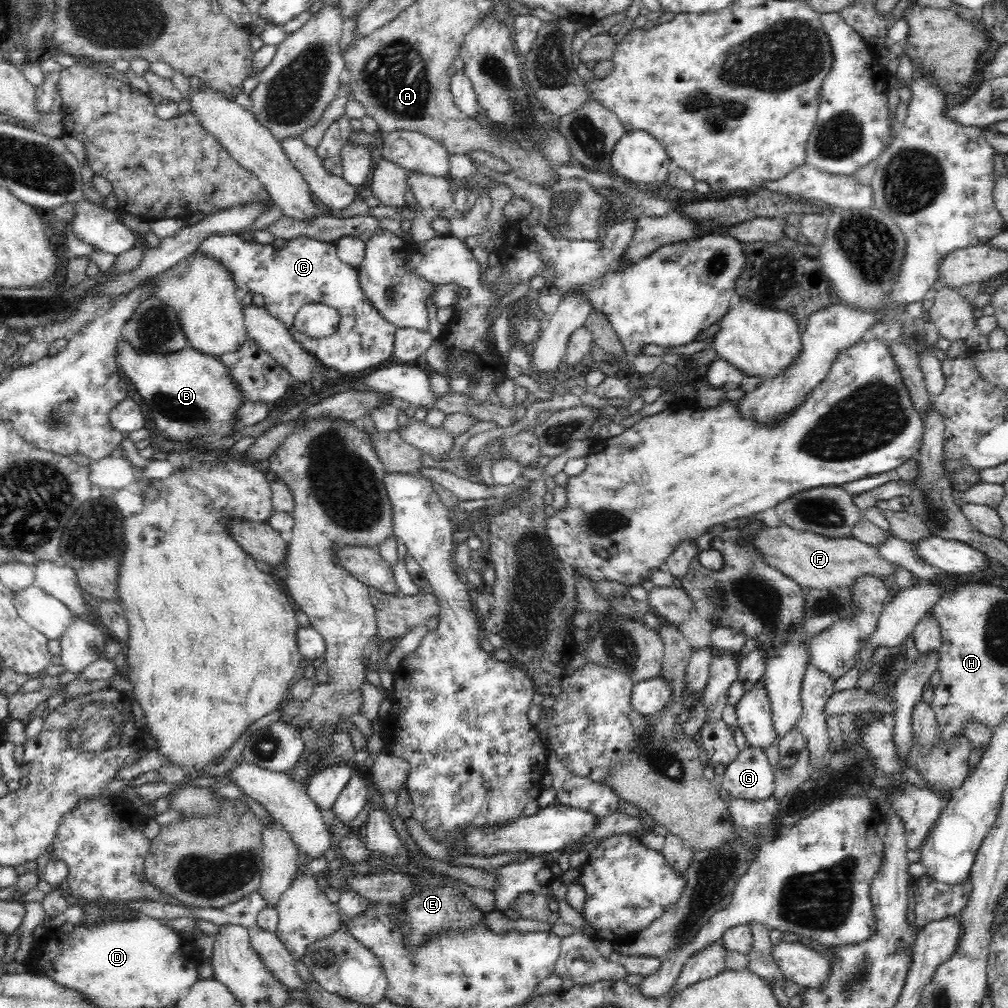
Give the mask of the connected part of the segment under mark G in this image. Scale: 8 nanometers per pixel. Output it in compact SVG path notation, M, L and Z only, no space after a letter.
M748 747L726 767L720 782L730 799L767 799L773 796L774 771L759 747Z

